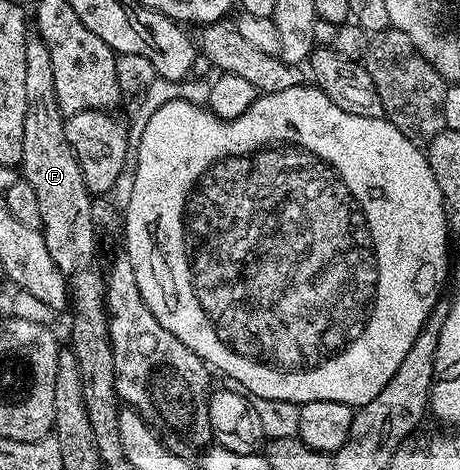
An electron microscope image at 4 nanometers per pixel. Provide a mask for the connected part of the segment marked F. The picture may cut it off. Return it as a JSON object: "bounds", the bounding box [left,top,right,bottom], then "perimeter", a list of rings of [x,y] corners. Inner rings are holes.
{"bounds":[21,36,96,276],"perimeter":[[[30,36],[24,48],[24,73],[28,91],[28,116],[24,118],[24,156],[21,177],[32,184],[40,203],[40,227],[48,252],[60,268],[70,276],[89,267],[94,258],[96,227],[92,216],[92,195],[84,184],[80,164],[66,139],[66,123],[56,100],[56,80],[52,76],[52,60],[41,38]]]}

